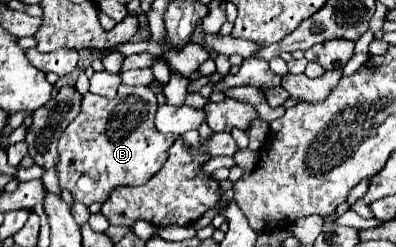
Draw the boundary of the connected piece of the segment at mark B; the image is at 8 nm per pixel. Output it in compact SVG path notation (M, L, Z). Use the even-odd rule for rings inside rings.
M120 85L118 95L114 99L104 99L94 93L86 93L82 97L82 109L78 117L64 129L60 141L58 141L58 161L56 161L56 173L62 189L68 189L74 197L74 201L84 203L90 207L92 203L104 203L110 189L118 185L142 185L146 183L154 173L160 171L160 167L166 161L168 147L176 141L174 135L164 135L154 125L158 103L156 95L150 87L128 87Z

